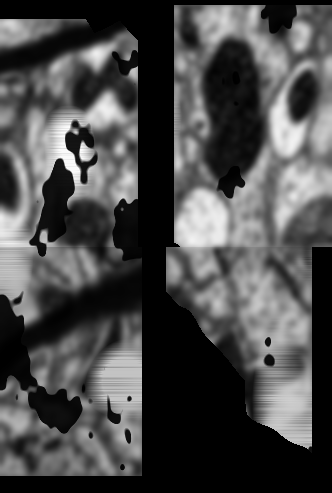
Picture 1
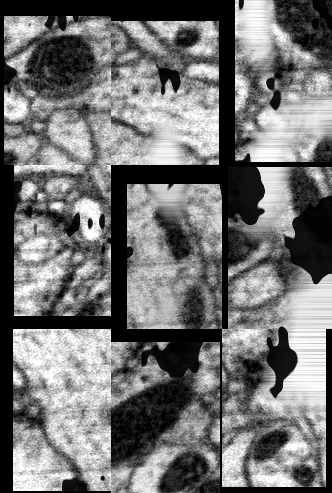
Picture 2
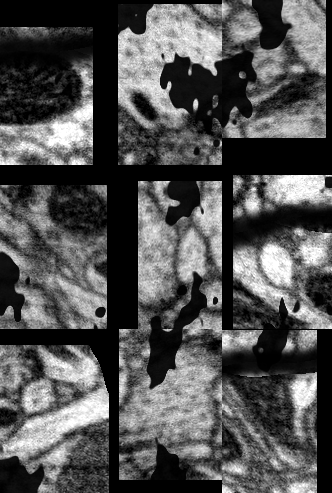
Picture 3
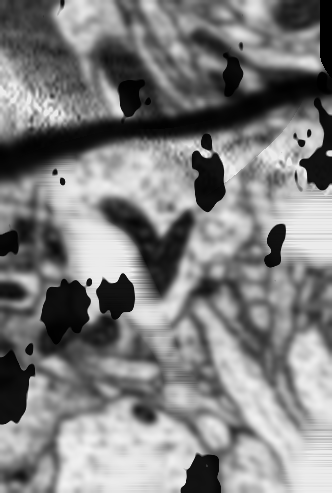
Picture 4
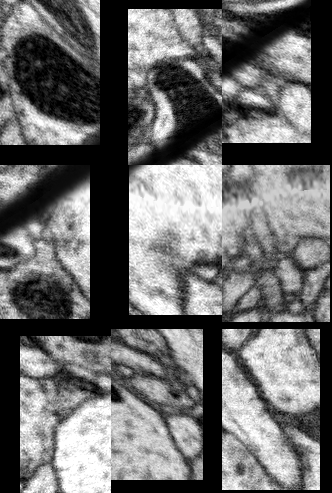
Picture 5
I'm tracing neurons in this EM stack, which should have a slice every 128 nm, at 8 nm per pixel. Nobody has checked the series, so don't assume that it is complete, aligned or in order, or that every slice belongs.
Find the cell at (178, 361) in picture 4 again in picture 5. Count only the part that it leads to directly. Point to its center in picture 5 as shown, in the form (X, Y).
(149, 342)

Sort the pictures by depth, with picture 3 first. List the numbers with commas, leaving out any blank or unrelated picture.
3, 5, 4, 1, 2

